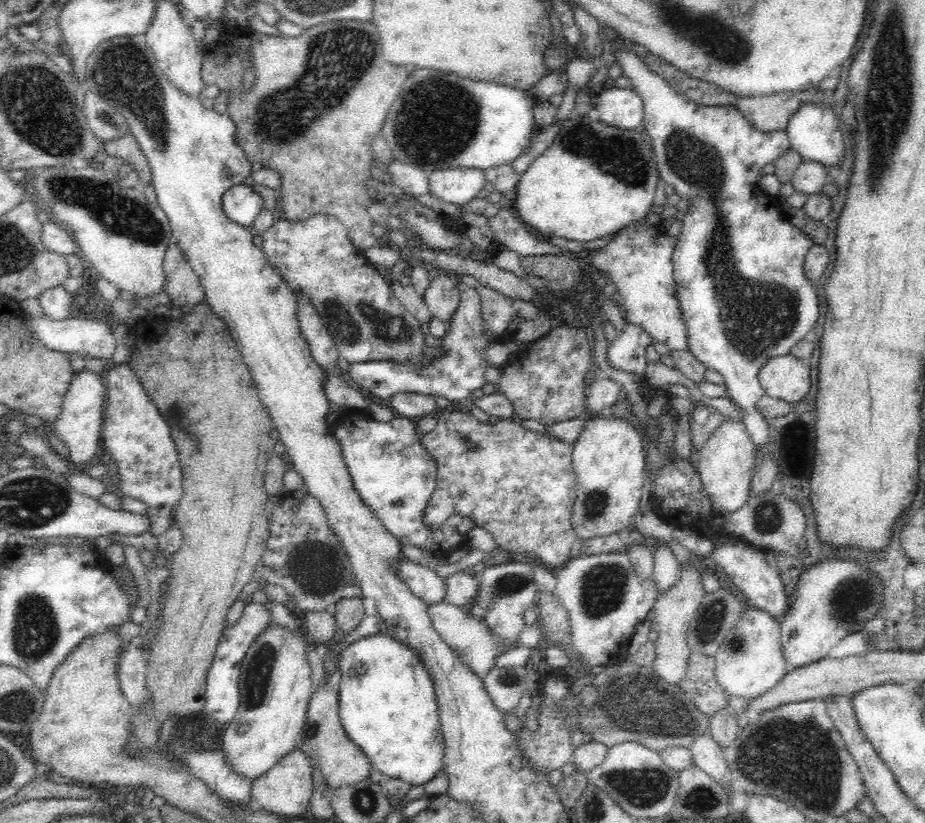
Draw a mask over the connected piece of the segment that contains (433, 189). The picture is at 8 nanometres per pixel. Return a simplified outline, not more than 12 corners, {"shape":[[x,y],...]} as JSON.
{"shape":[[452,167],[428,174],[430,193],[467,205],[485,170]]}

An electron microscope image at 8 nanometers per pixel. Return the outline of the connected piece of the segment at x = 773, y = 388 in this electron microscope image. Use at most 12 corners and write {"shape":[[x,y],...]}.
{"shape":[[792,353],[758,370],[765,395],[796,404],[810,391],[810,364]]}

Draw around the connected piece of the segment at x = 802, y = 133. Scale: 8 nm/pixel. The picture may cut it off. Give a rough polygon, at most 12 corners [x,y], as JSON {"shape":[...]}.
{"shape":[[802,104],[785,128],[804,161],[838,164],[841,124],[831,107]]}

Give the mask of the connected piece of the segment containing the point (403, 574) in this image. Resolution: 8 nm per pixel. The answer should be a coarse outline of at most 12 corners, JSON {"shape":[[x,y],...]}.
{"shape":[[398,556],[396,571],[416,597],[442,602],[446,583],[428,567]]}

